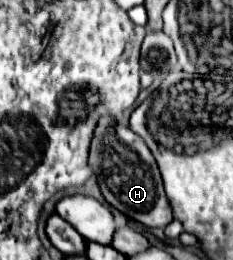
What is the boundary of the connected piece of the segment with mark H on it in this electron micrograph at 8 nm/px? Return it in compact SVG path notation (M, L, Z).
M110 117L100 119L92 135L88 165L92 173L96 173L98 177L98 185L104 199L114 209L122 211L126 217L146 227L162 227L162 229L174 219L172 207L164 193L158 163L154 155L148 151L148 145L144 143L144 139L140 139L140 135L130 131L128 125L120 125Z

